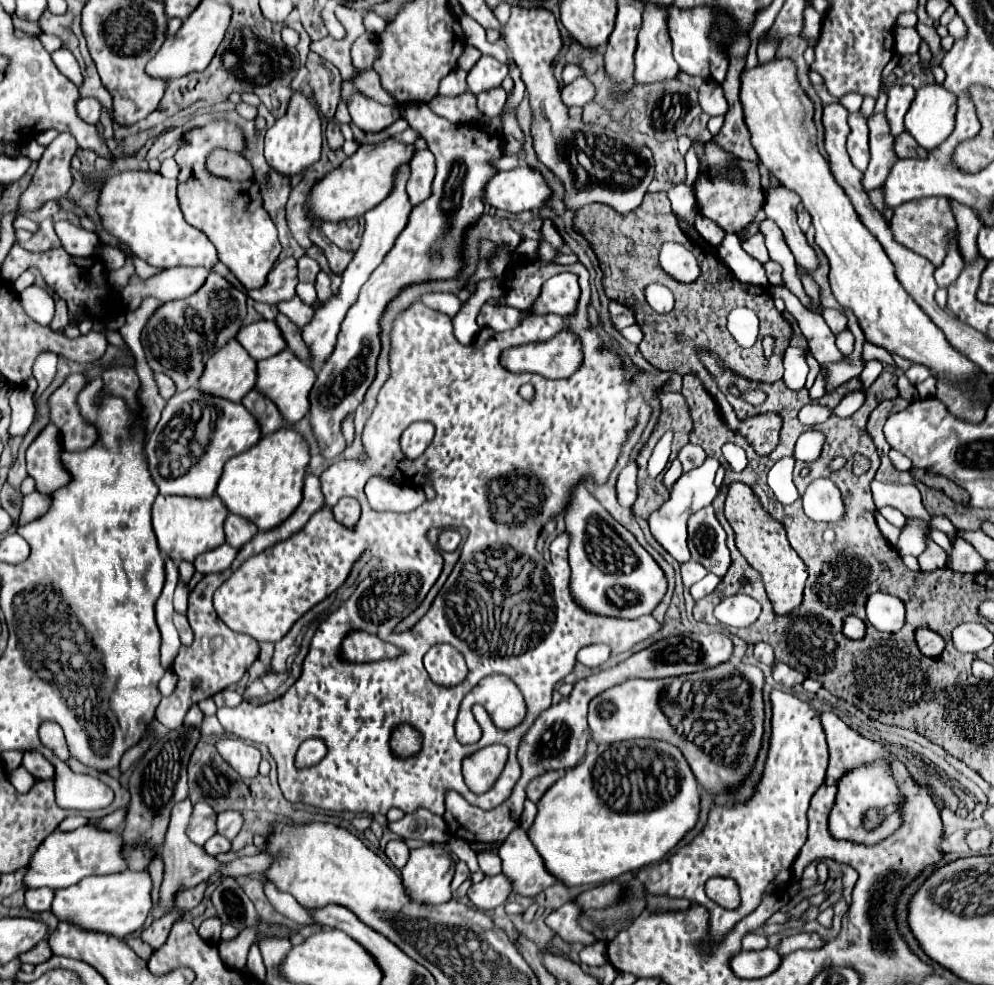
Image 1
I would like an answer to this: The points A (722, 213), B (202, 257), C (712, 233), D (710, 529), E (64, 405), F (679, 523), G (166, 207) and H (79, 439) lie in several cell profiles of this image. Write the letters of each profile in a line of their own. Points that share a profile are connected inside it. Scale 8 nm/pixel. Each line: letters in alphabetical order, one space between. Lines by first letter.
A
B G
C
D
E H
F

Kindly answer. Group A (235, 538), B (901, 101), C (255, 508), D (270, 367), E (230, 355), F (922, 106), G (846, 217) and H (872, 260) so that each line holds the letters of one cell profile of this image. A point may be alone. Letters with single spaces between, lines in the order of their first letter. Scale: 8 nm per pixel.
A
B
C
D
E
F
G H

